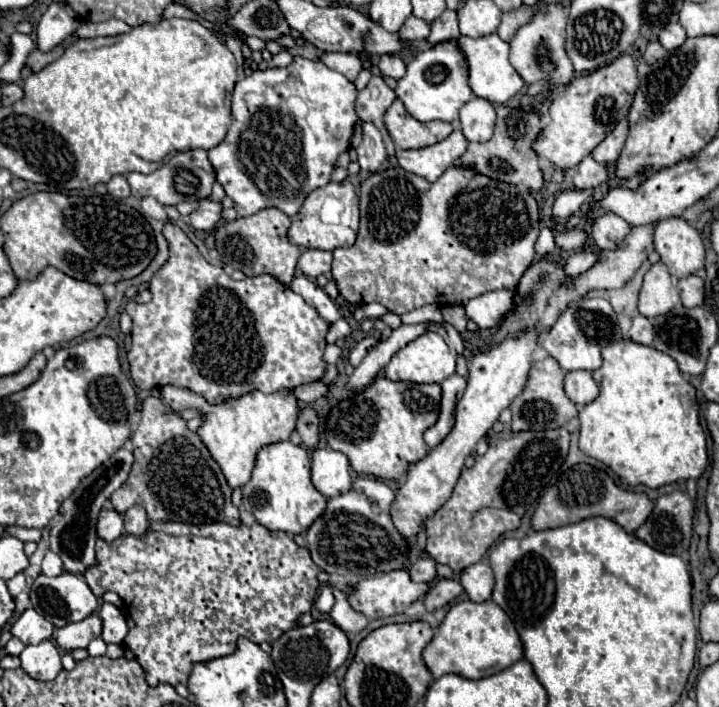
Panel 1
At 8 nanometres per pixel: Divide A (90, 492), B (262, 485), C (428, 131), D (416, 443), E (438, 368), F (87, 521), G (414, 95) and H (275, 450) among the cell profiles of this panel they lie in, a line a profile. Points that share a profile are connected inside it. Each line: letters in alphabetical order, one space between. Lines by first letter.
A F
B H
C
D
E
G

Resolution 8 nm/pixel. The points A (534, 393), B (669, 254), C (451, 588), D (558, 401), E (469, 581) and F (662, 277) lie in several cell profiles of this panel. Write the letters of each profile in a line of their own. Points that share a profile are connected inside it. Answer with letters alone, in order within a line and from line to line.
A D
B
C
E
F

